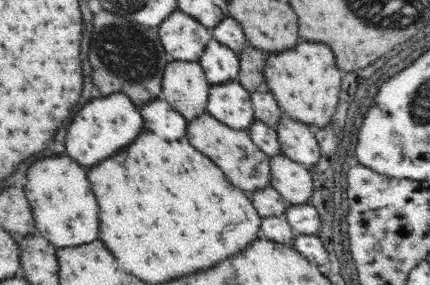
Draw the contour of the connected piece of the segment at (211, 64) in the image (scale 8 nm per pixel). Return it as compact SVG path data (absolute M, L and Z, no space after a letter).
M215 39L205 46L198 63L203 67L205 78L211 85L235 81L239 74L237 52Z

